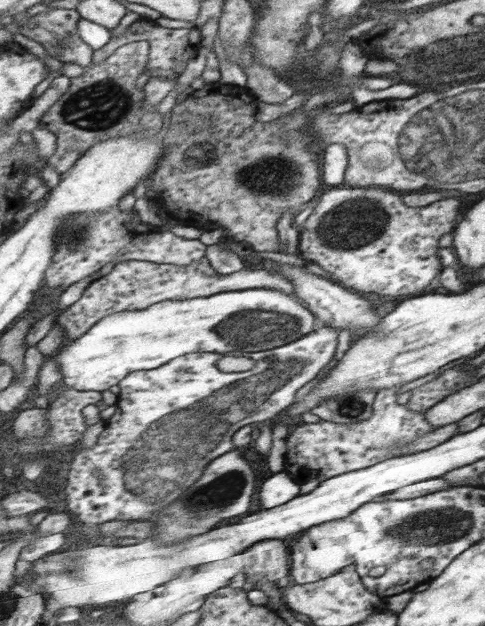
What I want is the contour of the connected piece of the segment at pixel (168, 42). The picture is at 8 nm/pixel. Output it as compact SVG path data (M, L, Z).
M140 18L128 27L126 32L112 38L102 49L98 49L93 55L93 63L104 63L119 47L134 42L150 42L150 60L148 60L148 65L144 70L144 73L148 72L150 78L160 75L164 79L176 79L184 71L188 61L194 59L194 56L198 57L198 53L202 49L200 29L198 27L170 29L159 26L155 21Z

